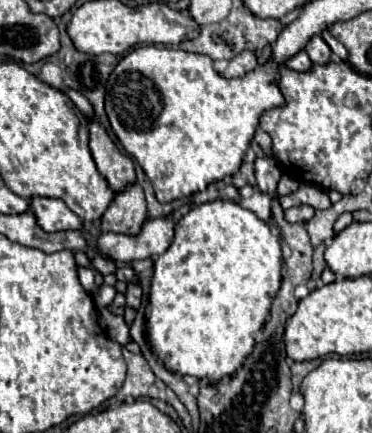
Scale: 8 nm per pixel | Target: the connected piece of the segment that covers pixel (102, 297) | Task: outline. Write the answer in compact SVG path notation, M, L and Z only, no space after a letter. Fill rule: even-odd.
M103 284L100 288L96 296L94 297L95 305L97 309L105 308L112 303L116 296L116 289L113 286L109 286L107 284Z

